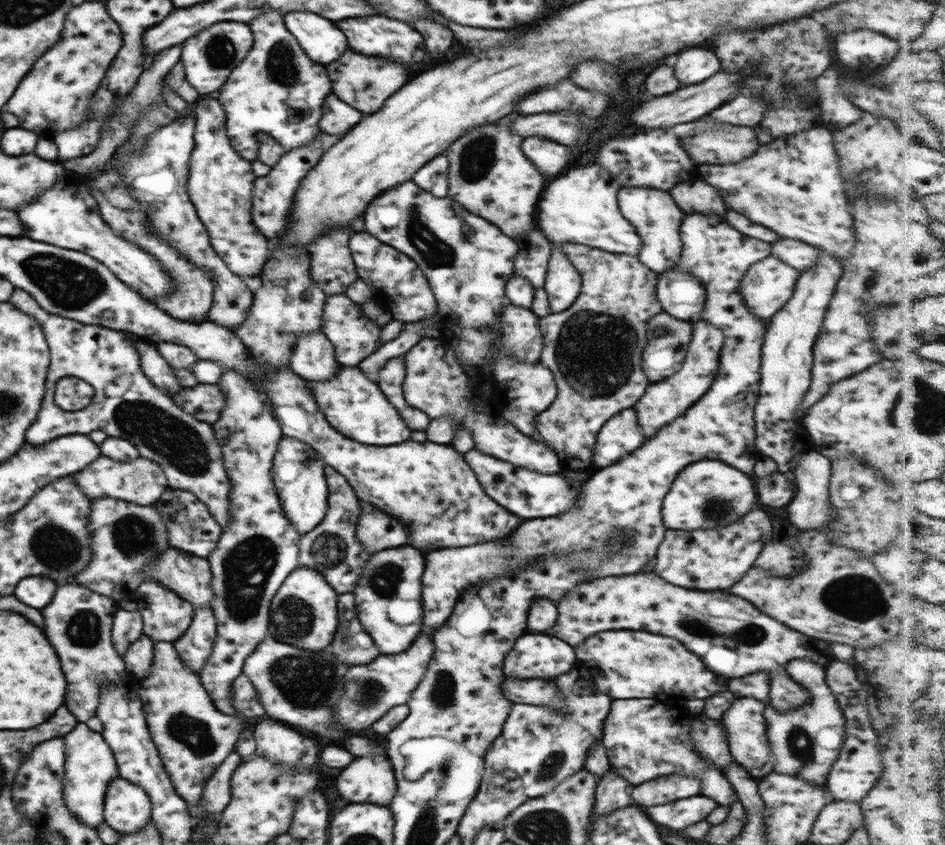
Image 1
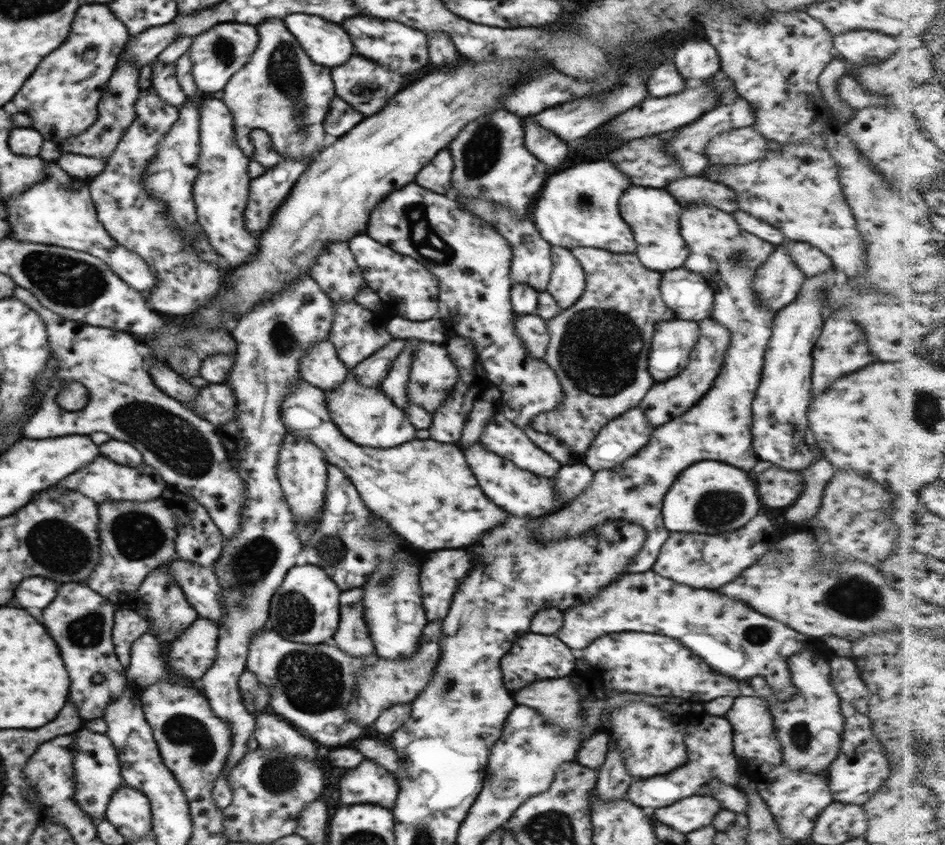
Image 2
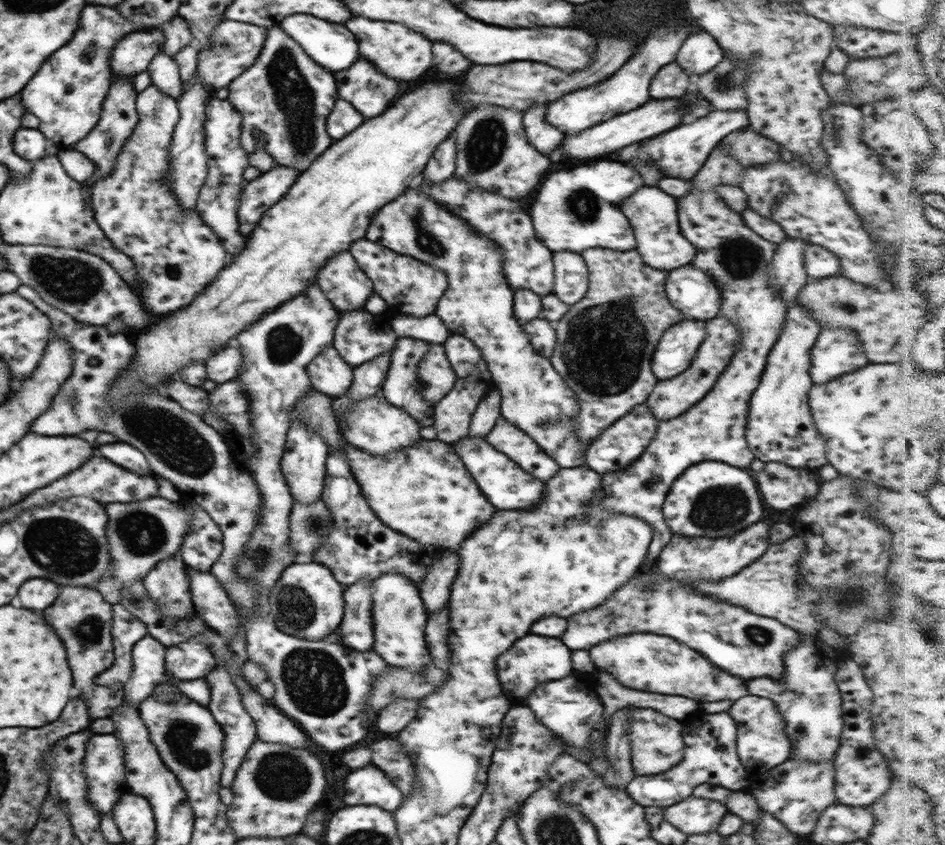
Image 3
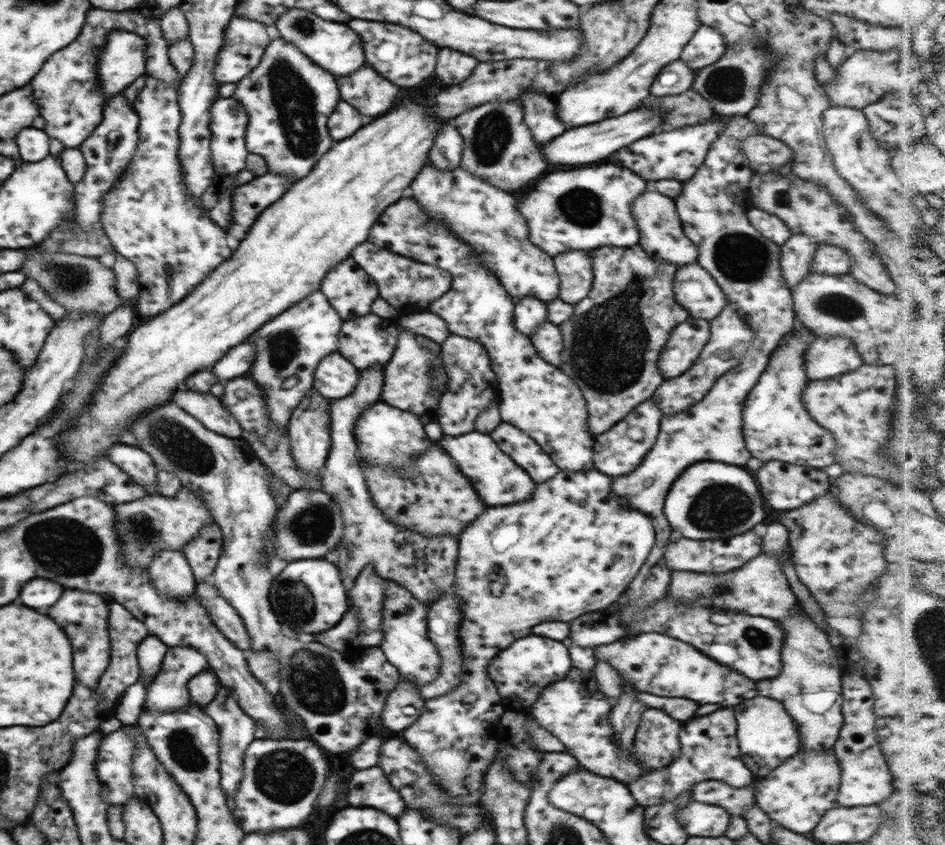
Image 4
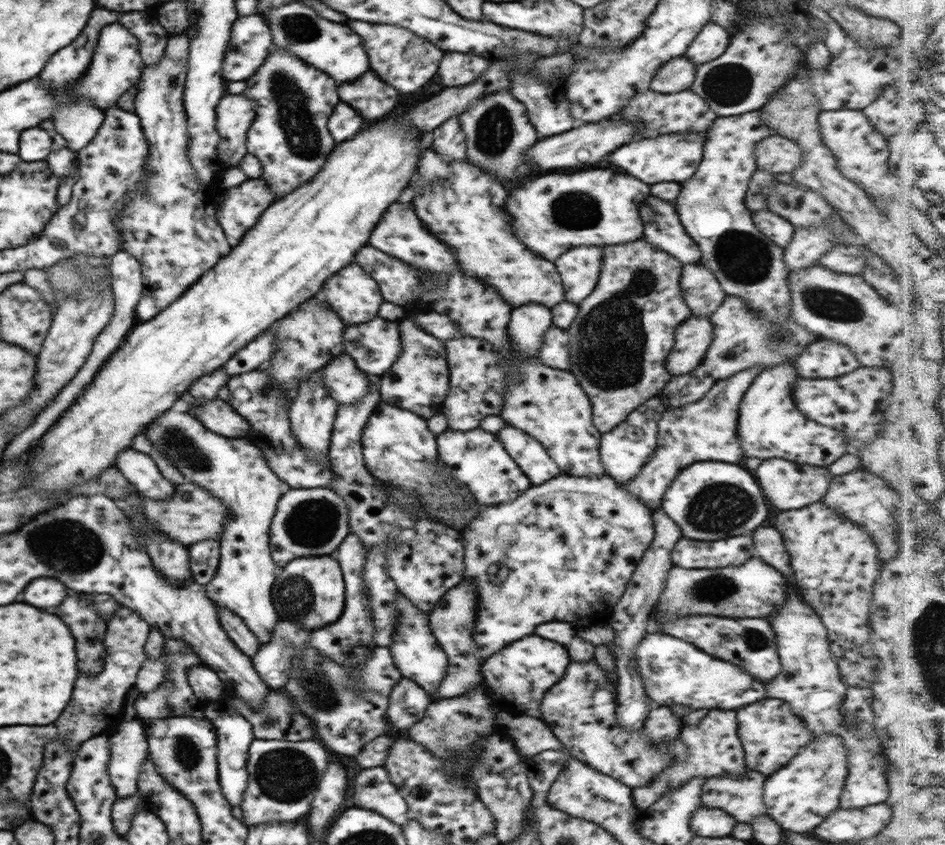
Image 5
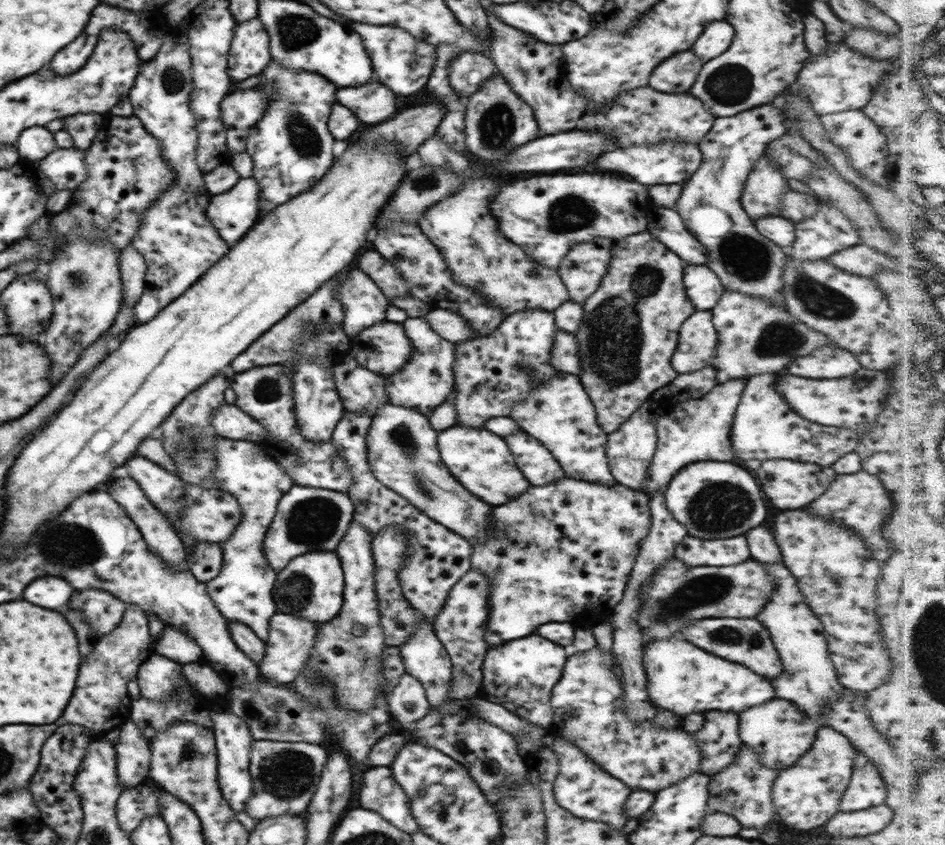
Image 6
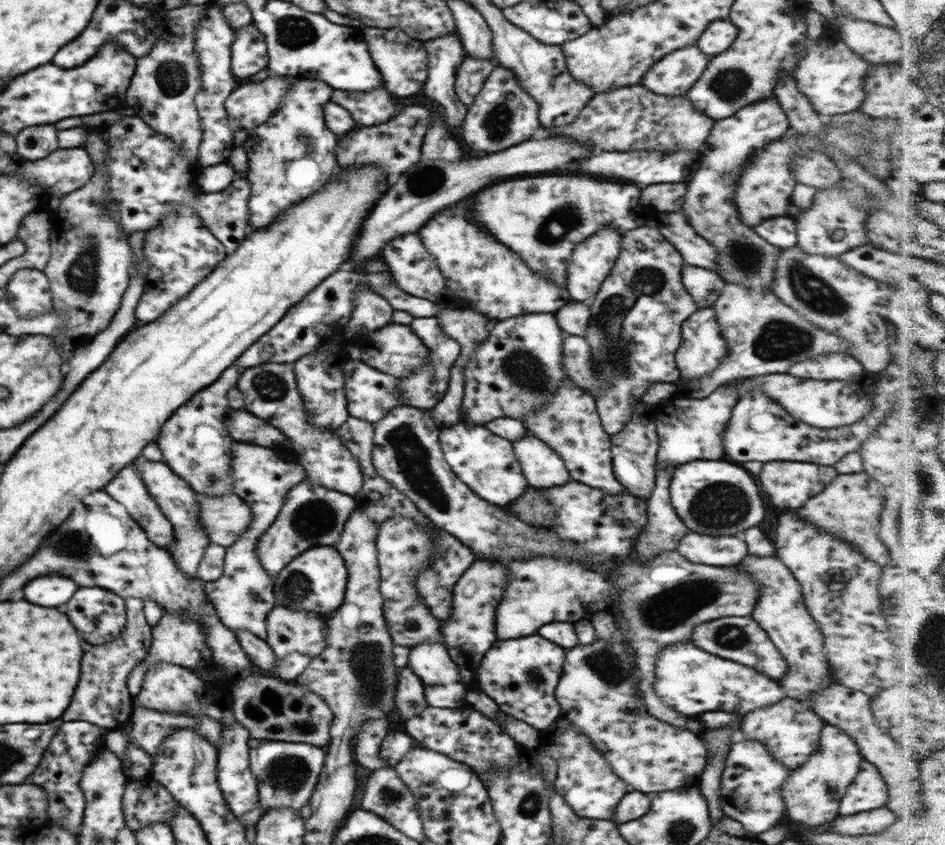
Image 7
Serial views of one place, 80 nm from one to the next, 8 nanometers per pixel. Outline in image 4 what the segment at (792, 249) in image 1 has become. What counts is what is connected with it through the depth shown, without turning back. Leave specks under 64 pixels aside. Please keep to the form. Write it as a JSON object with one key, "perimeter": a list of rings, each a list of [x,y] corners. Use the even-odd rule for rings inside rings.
{"perimeter":[[[820,244],[810,263],[810,272],[818,274],[849,274],[851,258],[849,254],[837,246]]]}

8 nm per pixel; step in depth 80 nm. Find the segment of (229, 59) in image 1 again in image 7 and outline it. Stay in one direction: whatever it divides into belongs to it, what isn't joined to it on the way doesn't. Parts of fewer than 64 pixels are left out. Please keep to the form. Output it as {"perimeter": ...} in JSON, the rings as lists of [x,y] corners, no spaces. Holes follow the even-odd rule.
{"perimeter":[[[252,23],[236,33],[231,47],[231,69],[234,76],[249,78],[267,68],[267,44],[264,35]]]}

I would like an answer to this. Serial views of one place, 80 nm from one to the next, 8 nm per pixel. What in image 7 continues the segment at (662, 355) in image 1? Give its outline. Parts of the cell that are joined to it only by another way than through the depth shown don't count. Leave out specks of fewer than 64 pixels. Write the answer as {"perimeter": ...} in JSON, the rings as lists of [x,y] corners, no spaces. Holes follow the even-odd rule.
{"perimeter":[[[713,307],[699,308],[684,322],[681,328],[682,342],[677,348],[675,361],[682,377],[697,380],[698,377],[712,372],[727,353],[727,342],[720,330],[716,311]]]}

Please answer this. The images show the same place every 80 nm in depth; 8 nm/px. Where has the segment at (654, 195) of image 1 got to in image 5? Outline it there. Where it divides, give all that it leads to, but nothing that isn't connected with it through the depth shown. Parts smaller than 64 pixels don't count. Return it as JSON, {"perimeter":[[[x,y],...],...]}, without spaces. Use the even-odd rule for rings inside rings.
{"perimeter":[[[648,196],[639,210],[644,222],[643,238],[650,246],[667,252],[683,265],[698,263],[700,249],[683,228],[674,208],[672,203]]]}

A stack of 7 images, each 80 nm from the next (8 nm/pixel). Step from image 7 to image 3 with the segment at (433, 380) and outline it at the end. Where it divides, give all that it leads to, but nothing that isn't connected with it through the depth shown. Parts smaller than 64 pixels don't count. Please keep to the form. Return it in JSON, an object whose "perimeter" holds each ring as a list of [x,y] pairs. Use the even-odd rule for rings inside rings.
{"perimeter":[[[400,336],[396,341],[396,346],[392,350],[391,363],[386,378],[381,386],[381,394],[384,396],[385,400],[392,404],[392,406],[396,406],[396,408],[400,408],[408,413],[408,415],[412,416],[421,428],[433,426],[434,424],[434,405],[430,405],[430,403],[426,403],[426,401],[422,399],[422,395],[420,395],[419,392],[421,384],[417,382],[419,362],[426,354],[430,345],[432,345],[432,343],[424,340]]]}

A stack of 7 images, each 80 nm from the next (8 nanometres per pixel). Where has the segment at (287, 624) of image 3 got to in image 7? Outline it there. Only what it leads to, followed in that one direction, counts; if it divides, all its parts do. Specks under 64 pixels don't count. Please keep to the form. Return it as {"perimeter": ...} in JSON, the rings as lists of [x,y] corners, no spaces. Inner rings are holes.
{"perimeter":[[[316,546],[305,550],[286,565],[274,578],[276,604],[290,610],[309,610],[331,616],[342,606],[347,587],[347,568],[335,546]]]}

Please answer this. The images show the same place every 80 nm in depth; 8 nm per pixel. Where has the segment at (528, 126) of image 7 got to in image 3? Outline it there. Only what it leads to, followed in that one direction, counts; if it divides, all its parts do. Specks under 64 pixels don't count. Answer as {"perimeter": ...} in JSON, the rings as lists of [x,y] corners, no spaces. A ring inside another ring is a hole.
{"perimeter":[[[500,106],[476,108],[460,120],[454,135],[457,153],[453,176],[518,202],[519,206],[522,204],[520,200],[528,198],[550,170],[550,160],[541,152],[536,152],[526,140],[522,112]]]}

